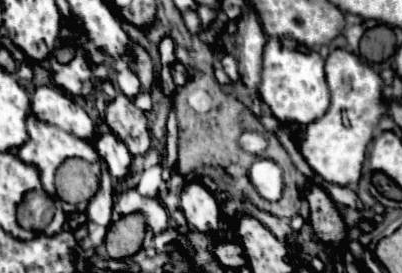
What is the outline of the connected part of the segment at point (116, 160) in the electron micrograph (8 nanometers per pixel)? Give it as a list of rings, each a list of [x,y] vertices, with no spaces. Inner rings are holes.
[[[113,133],[99,135],[95,139],[95,149],[101,155],[101,159],[107,163],[111,175],[115,175],[117,179],[125,179],[129,175],[133,155],[125,147],[125,143],[119,141],[117,135],[113,135]]]

